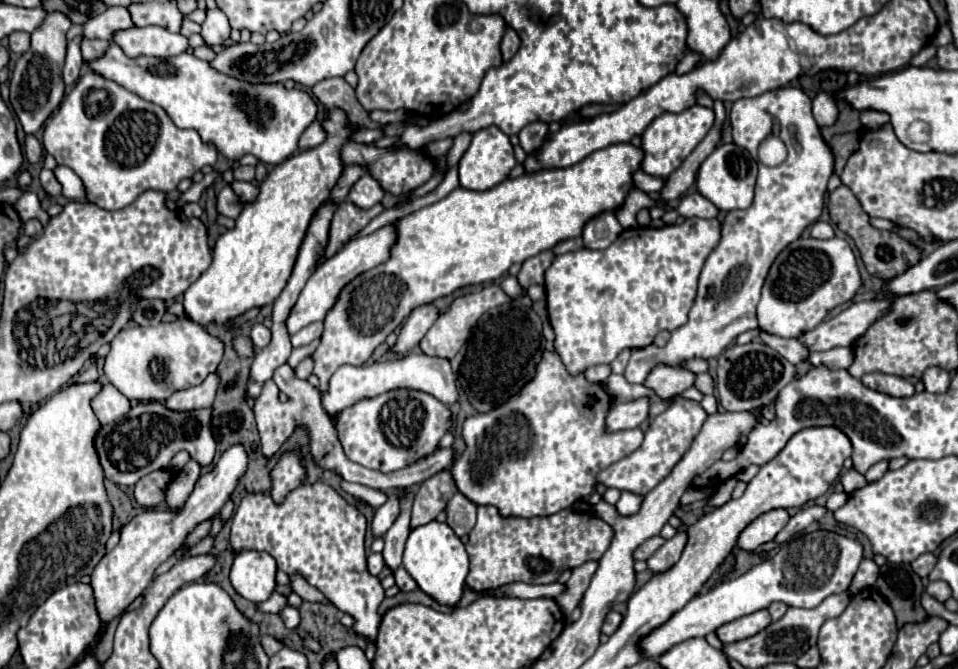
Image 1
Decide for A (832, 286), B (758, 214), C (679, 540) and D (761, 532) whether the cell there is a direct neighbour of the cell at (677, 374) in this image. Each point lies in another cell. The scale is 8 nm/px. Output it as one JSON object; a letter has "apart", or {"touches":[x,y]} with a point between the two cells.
{"A":"apart","B":{"touches":[665,363]},"C":"apart","D":"apart"}

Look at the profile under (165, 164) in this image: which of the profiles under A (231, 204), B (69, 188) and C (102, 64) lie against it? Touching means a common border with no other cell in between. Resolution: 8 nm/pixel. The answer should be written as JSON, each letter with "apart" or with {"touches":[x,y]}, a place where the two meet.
{"A":"apart","B":{"touches":[78,176]},"C":{"touches":[157,105]}}

